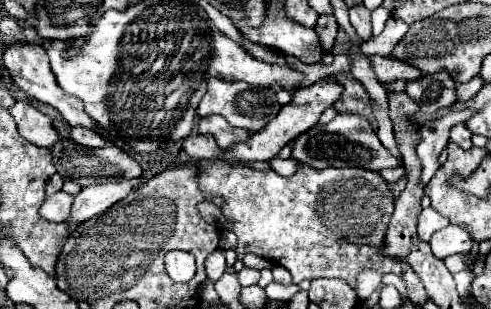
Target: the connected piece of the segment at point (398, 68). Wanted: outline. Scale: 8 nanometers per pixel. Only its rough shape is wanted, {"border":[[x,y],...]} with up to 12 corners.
{"border":[[369,57],[377,81],[385,87],[395,79],[417,79],[421,73],[403,61]]}

